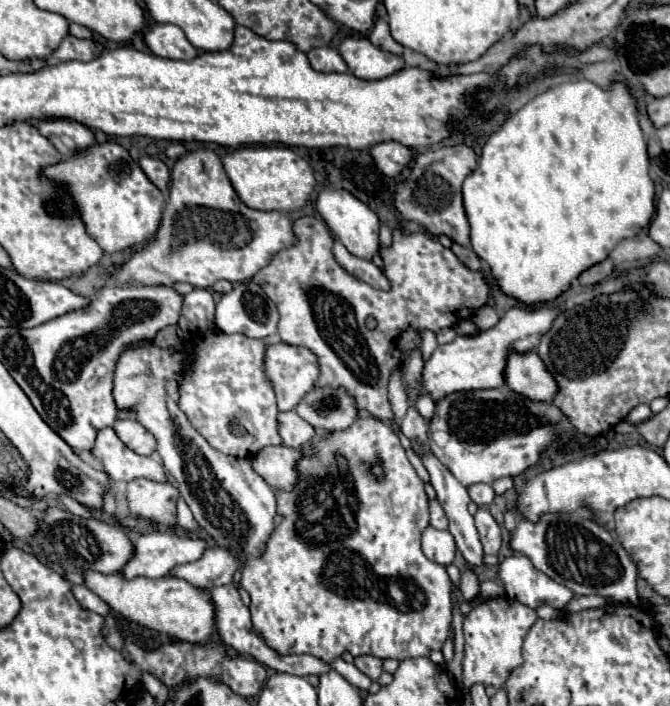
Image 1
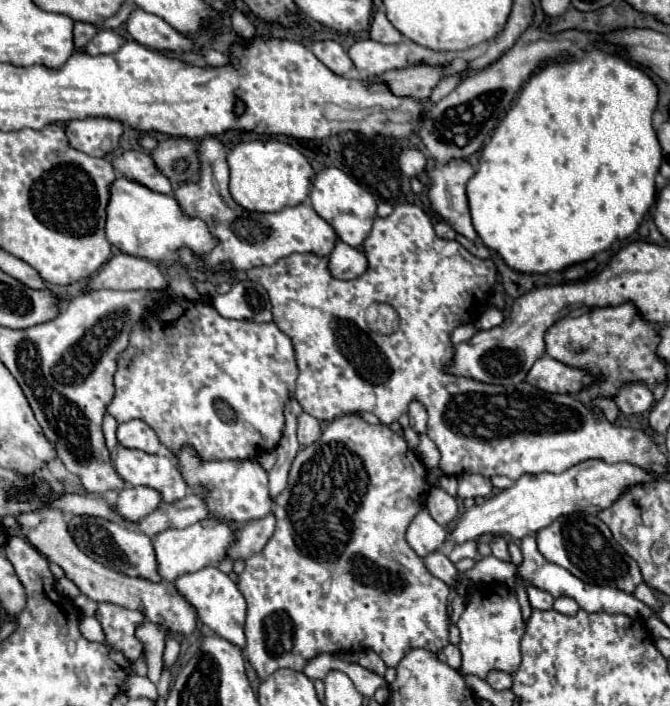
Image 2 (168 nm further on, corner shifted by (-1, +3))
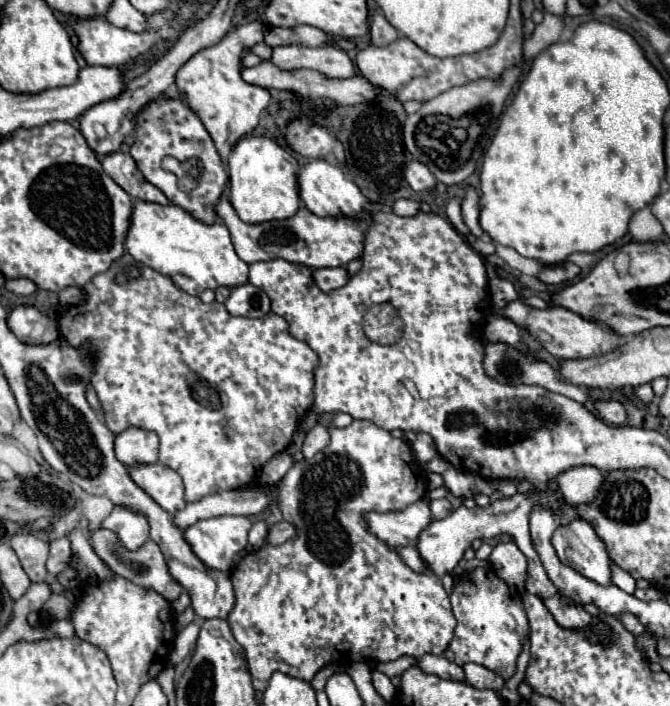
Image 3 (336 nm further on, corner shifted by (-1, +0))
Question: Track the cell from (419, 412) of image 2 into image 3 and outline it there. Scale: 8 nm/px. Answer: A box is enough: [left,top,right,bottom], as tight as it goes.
[413,432,437,464]

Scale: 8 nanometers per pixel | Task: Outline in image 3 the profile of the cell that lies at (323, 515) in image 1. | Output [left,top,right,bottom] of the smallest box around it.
[173,420,455,690]

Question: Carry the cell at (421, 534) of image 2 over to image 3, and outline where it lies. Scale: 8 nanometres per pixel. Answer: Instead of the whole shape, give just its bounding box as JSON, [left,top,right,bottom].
[365,498,431,546]

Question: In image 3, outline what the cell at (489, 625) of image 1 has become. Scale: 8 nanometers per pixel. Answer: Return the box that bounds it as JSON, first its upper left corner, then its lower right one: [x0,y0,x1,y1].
[449,568,529,680]

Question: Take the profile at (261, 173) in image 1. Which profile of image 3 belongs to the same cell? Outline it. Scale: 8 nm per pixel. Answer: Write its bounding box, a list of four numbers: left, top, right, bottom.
[229,136,301,224]

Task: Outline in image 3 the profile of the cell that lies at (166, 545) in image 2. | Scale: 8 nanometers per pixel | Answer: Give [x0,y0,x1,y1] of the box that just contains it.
[183,516,251,572]

